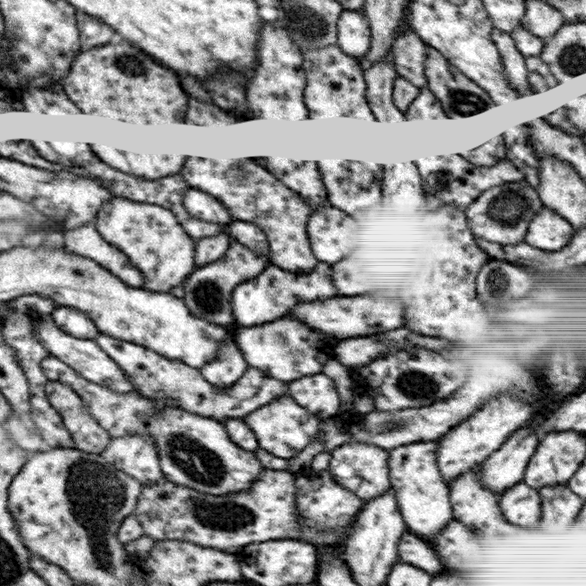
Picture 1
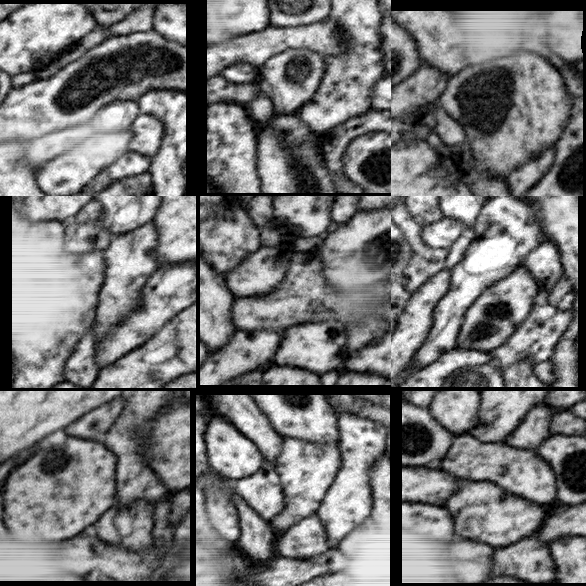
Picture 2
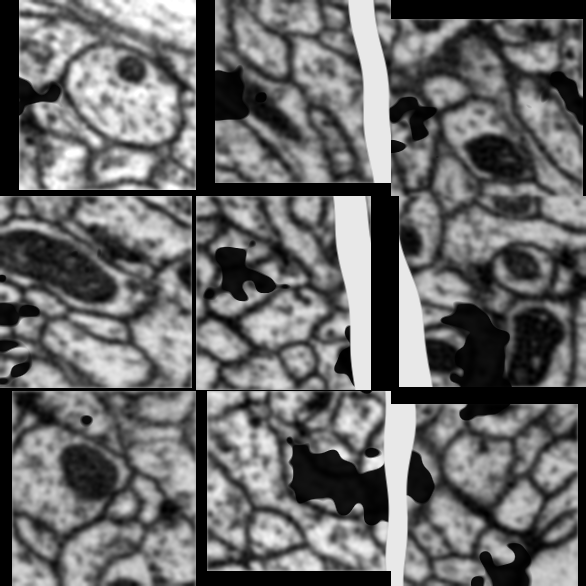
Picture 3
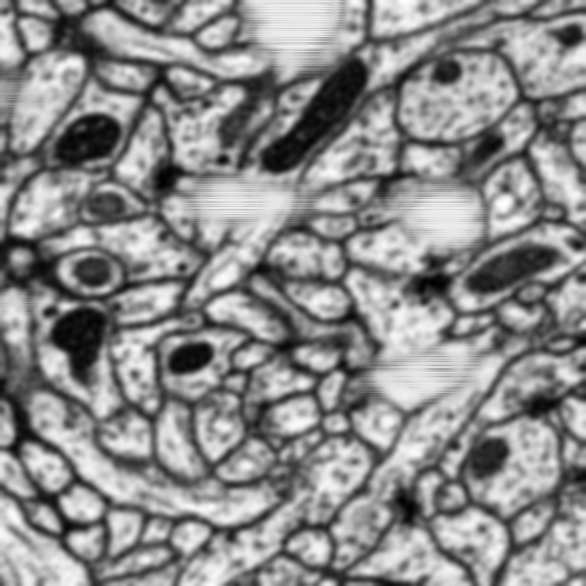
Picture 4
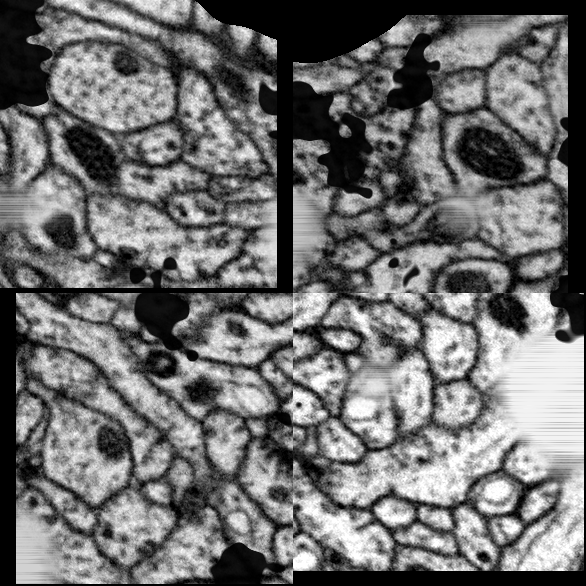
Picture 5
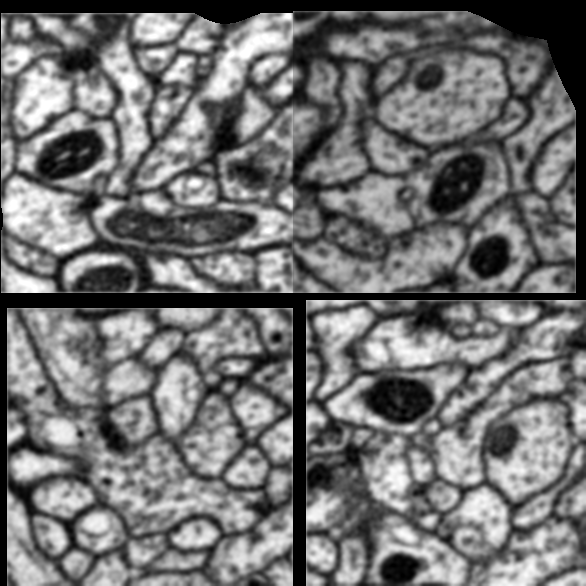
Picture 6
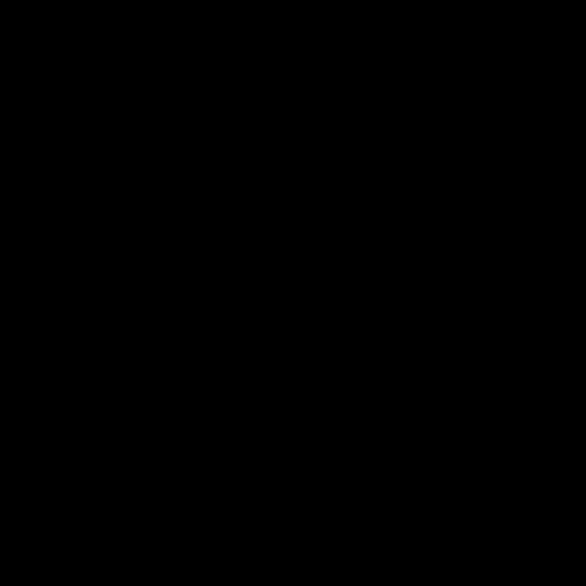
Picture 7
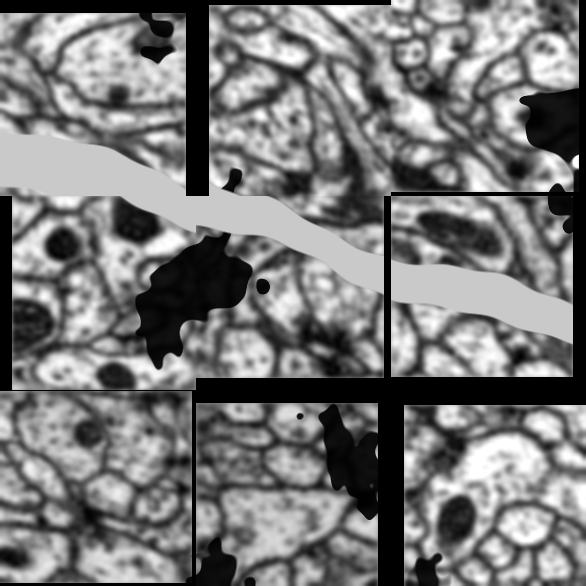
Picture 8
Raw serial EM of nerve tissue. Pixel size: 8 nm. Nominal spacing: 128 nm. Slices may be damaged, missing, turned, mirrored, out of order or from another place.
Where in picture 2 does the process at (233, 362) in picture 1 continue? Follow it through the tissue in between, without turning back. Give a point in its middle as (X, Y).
(574, 571)

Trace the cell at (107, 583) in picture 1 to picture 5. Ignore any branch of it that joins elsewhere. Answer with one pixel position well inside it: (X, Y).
(83, 451)

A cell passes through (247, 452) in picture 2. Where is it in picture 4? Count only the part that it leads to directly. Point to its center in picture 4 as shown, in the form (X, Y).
(44, 466)

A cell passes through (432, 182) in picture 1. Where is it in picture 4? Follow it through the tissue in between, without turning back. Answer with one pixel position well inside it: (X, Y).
(194, 129)

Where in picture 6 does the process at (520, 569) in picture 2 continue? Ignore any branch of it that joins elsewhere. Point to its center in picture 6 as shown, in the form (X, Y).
(255, 411)

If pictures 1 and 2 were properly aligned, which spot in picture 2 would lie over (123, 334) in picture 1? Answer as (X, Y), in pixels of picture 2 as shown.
(63, 126)

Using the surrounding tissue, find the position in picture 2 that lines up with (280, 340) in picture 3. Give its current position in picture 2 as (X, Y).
(483, 532)

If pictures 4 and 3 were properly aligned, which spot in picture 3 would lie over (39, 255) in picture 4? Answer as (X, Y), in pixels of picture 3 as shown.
(571, 249)

